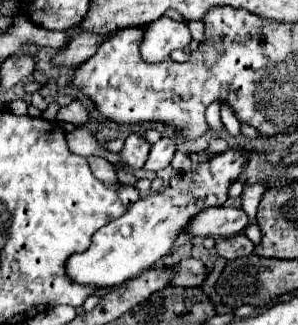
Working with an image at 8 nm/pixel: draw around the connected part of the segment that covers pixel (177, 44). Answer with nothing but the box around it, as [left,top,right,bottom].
[140,17,190,63]

